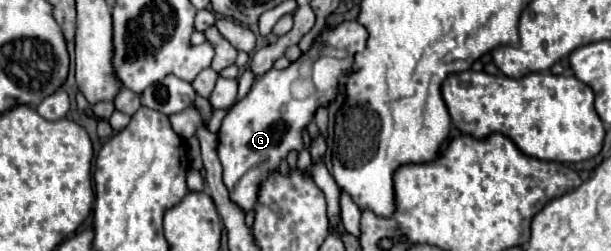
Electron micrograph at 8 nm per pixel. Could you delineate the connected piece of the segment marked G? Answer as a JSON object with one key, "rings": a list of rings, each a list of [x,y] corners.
{"rings":[[[344,21],[334,29],[324,29],[316,45],[294,61],[288,69],[270,69],[258,79],[250,93],[236,103],[218,131],[224,185],[230,193],[230,201],[248,213],[258,195],[258,185],[270,171],[276,171],[288,151],[302,149],[302,129],[312,121],[316,107],[336,97],[338,81],[352,67],[352,57],[366,41],[366,29],[356,21]]]}

